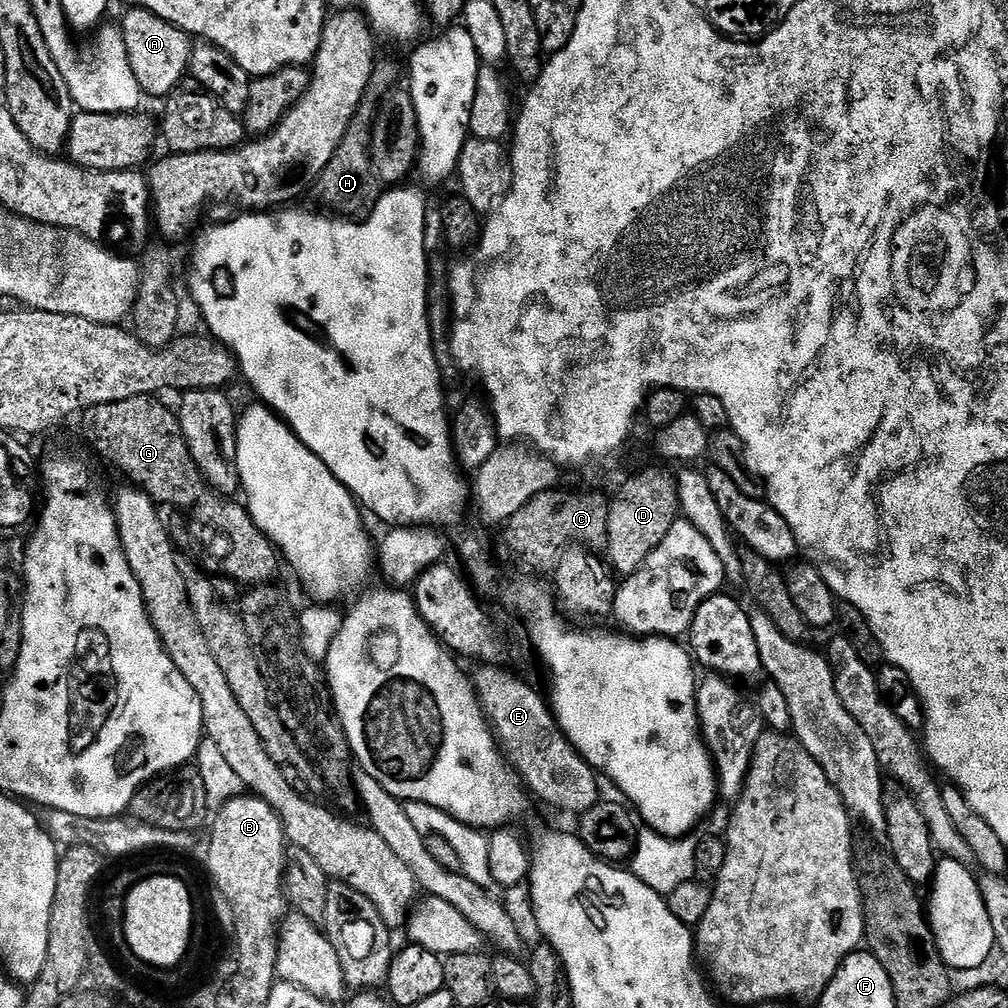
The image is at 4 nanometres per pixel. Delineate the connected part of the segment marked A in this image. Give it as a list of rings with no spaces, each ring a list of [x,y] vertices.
[[[129,7],[124,16],[124,37],[122,43],[128,56],[134,78],[137,79],[143,95],[171,97],[181,87],[180,79],[189,75],[192,60],[193,41],[187,32],[174,27],[170,22],[158,18],[144,8]]]

